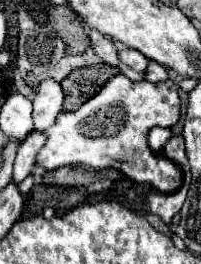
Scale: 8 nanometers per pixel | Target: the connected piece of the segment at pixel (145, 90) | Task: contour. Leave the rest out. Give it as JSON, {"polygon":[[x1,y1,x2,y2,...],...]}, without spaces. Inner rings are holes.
{"polygon":[[118,73,96,97,86,101,76,111,62,111,56,123,46,129,46,145,40,149,36,163,46,171,64,165,84,165,92,169,112,167,135,183,150,183,154,189,172,193,182,185,182,173,176,163,154,155,148,145,152,127,172,127,180,119,180,97,172,81,148,83,130,81]]}

